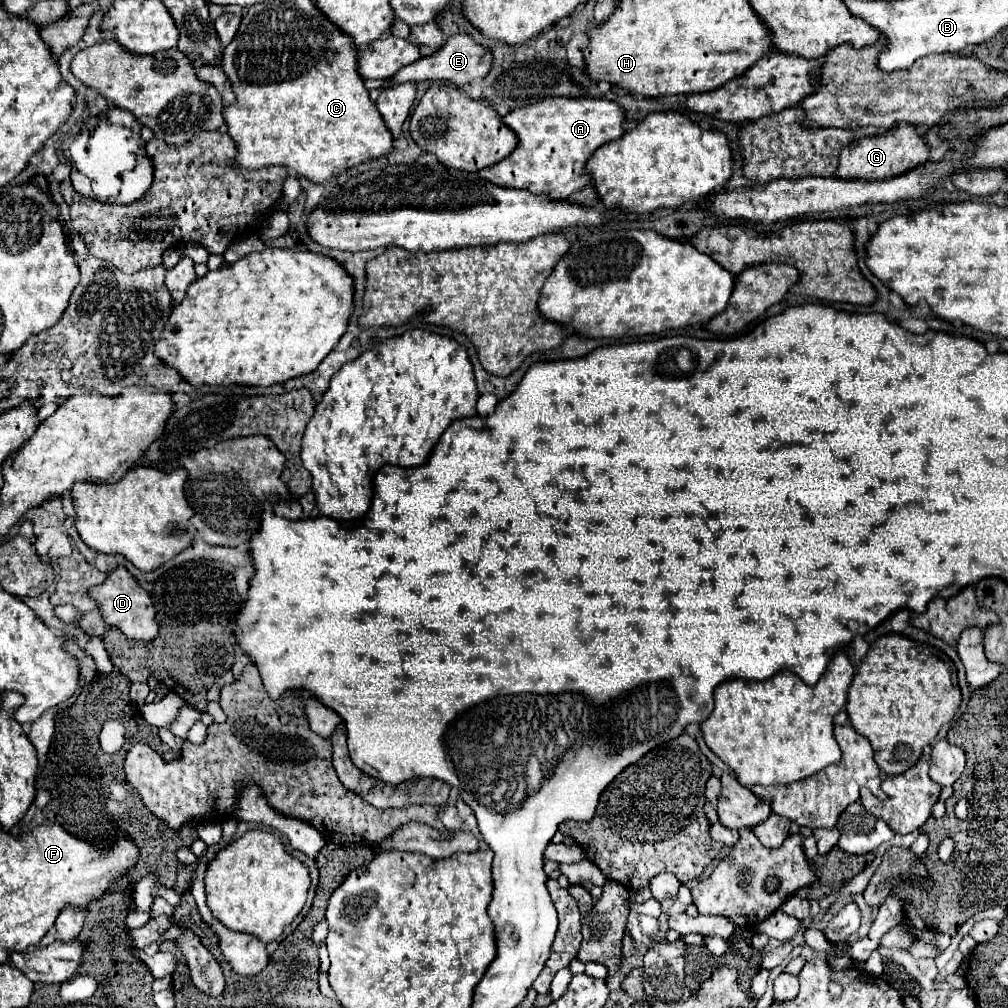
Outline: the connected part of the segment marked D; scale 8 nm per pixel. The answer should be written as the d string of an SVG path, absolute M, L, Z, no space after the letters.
M118 565L116 569L112 569L112 573L108 573L106 581L100 585L94 585L88 595L98 603L100 607L100 615L108 625L116 625L126 637L136 639L136 641L152 641L158 633L158 625L154 621L156 617L156 609L152 605L152 597L136 583L136 579L132 577L132 573Z

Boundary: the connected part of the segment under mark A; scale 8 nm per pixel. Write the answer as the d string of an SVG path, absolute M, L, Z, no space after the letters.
M547 97L530 107L510 111L504 123L518 135L518 149L496 165L482 169L480 177L500 187L528 189L534 195L548 193L552 199L568 199L592 181L586 163L594 151L626 133L626 111L608 99Z

